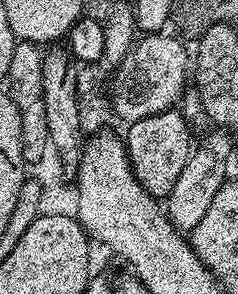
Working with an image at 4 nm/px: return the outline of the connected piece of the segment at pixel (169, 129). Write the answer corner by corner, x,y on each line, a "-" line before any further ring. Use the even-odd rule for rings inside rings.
179,110
162,112
127,124
125,130
127,130
127,136
125,135
127,157
137,182
145,186
150,196
167,198
193,151
193,143
191,144
193,133
185,118

